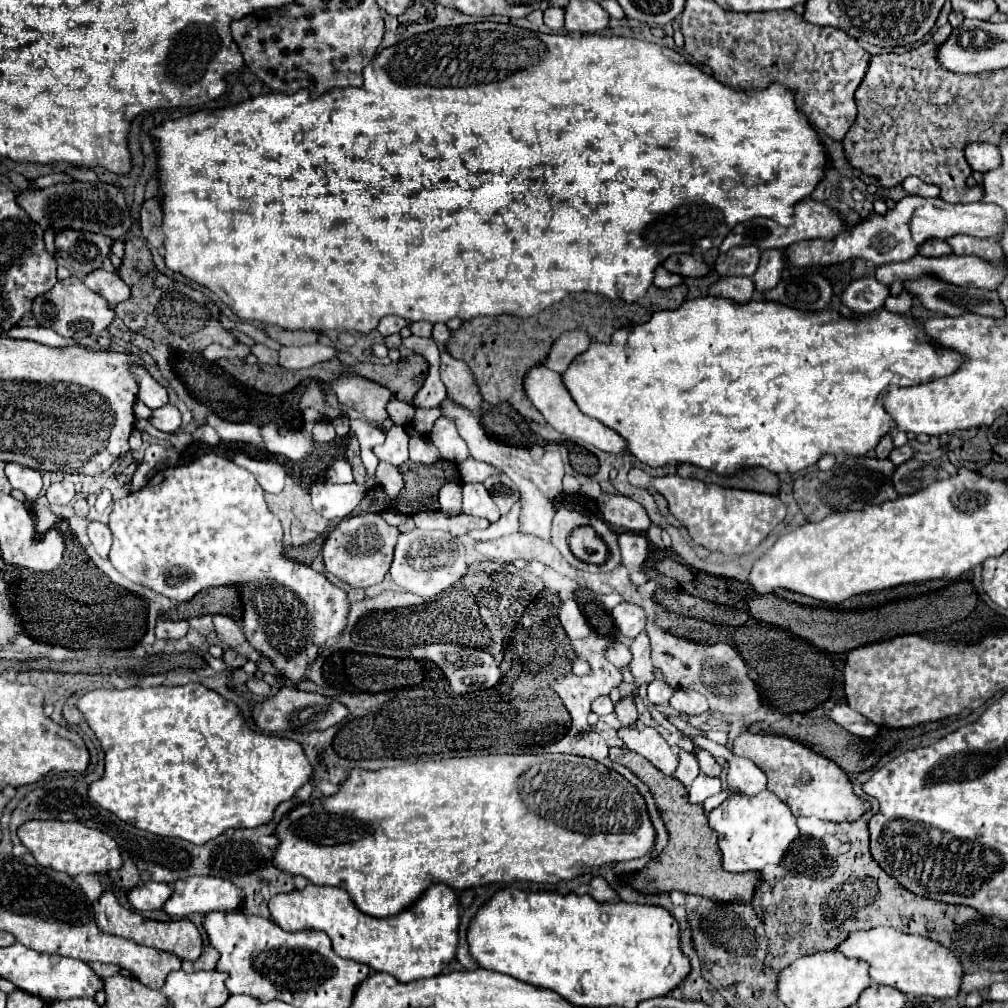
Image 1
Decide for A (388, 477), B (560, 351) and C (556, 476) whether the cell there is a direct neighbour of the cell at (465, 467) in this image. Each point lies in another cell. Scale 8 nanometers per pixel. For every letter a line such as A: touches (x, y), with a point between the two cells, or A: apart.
A: apart
B: apart
C: touches (487, 463)

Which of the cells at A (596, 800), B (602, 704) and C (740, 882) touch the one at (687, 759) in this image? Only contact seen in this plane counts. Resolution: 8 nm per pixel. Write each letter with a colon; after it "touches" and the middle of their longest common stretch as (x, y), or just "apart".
A: apart
B: apart
C: touches (680, 781)

